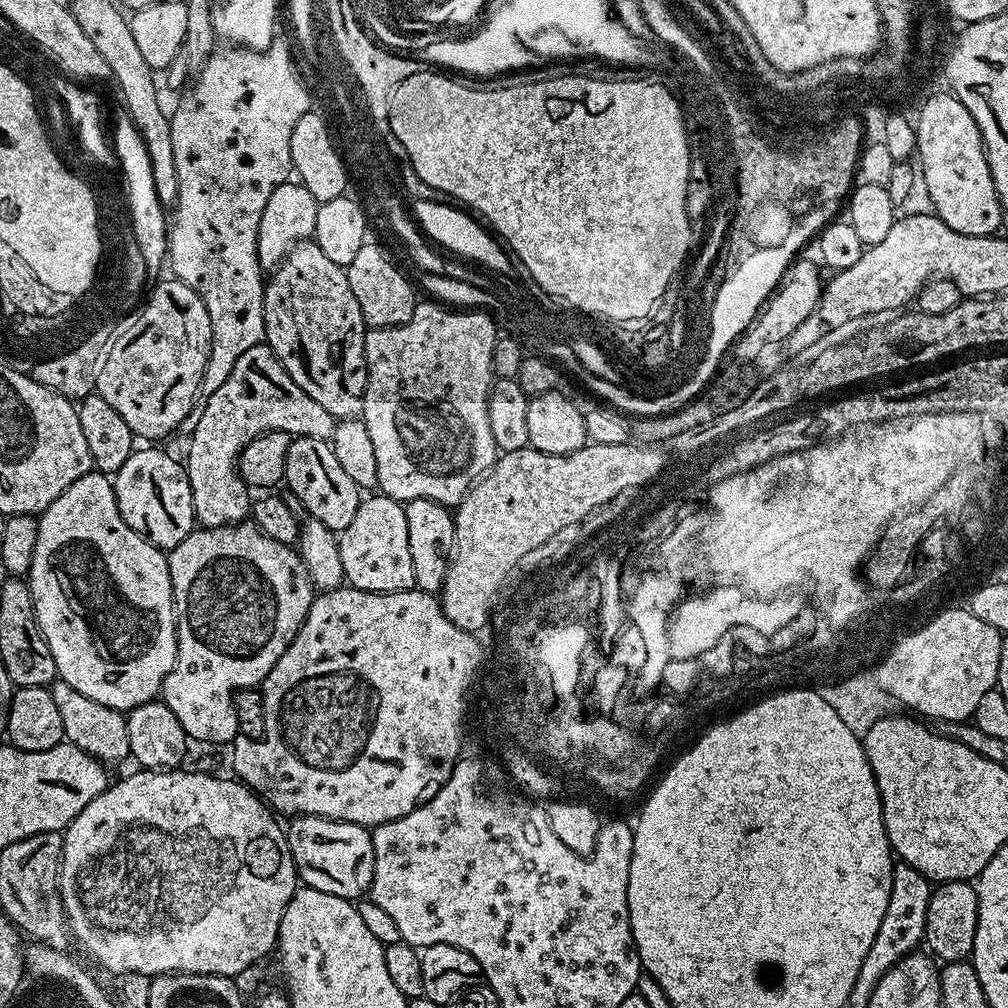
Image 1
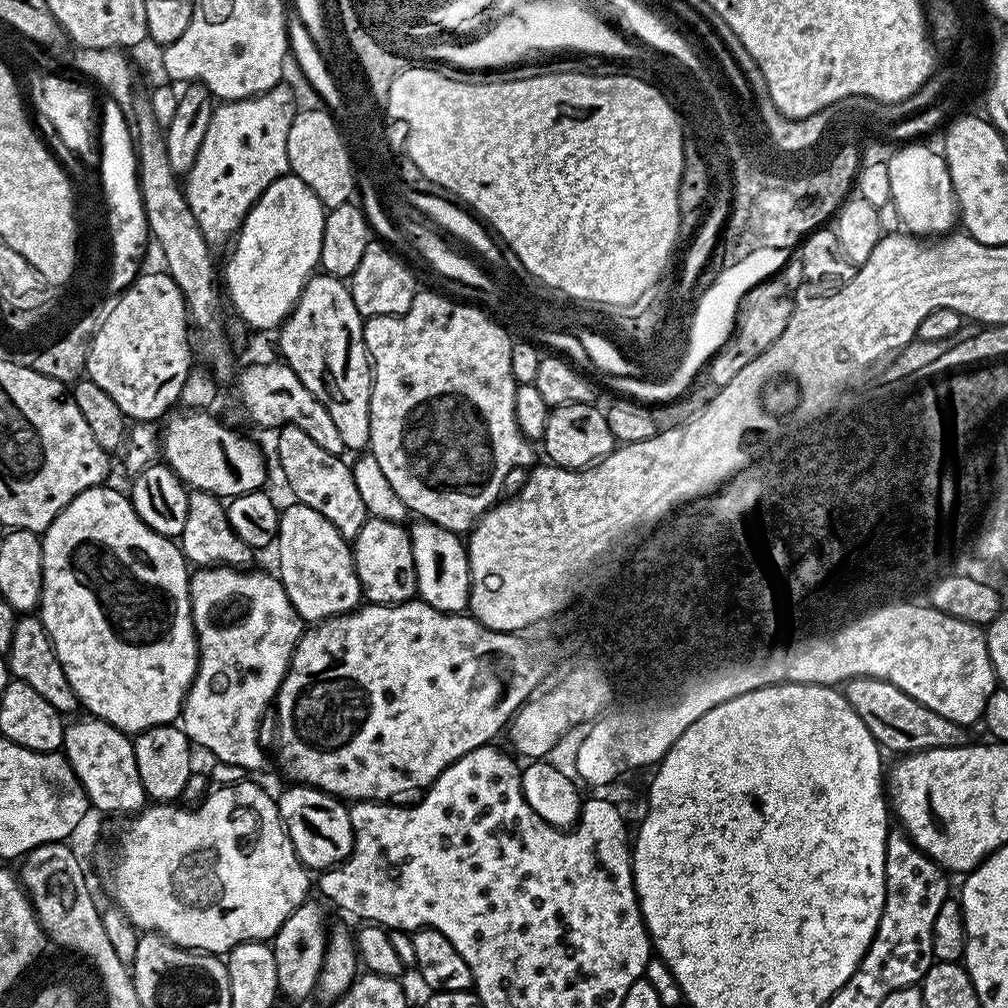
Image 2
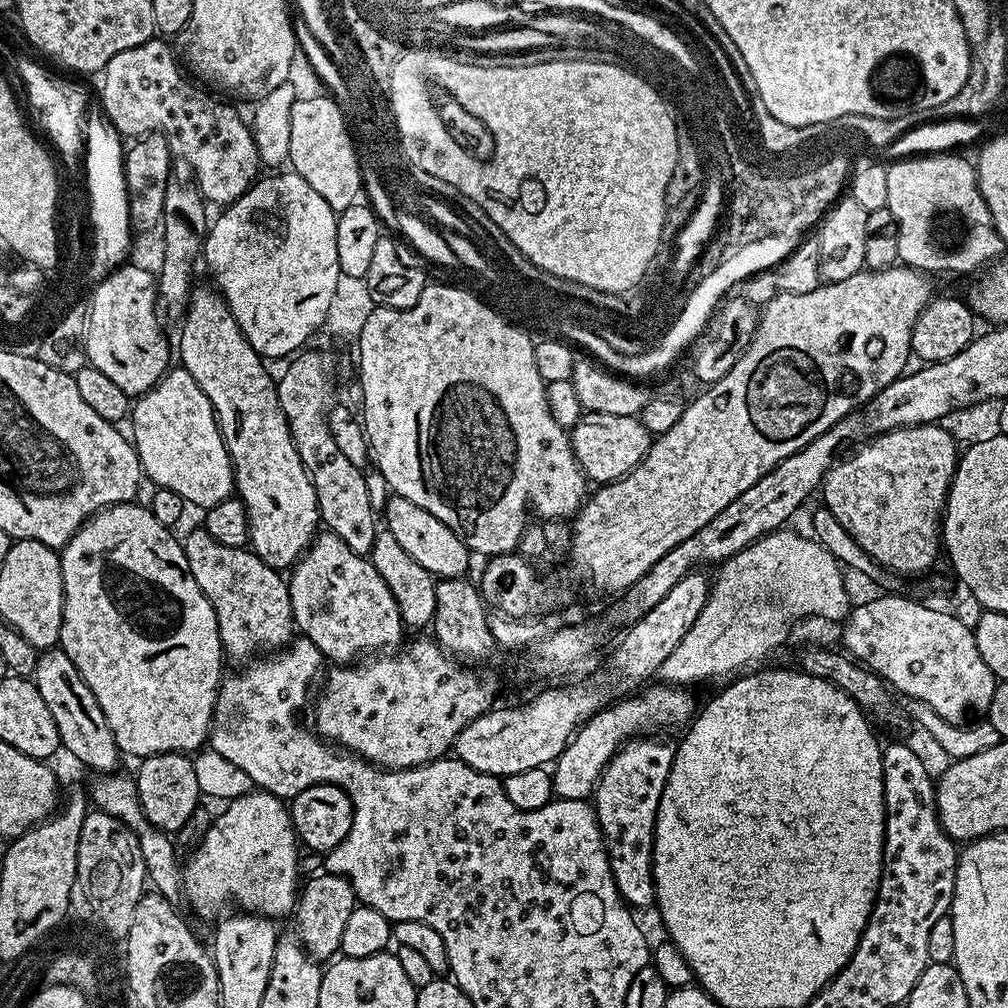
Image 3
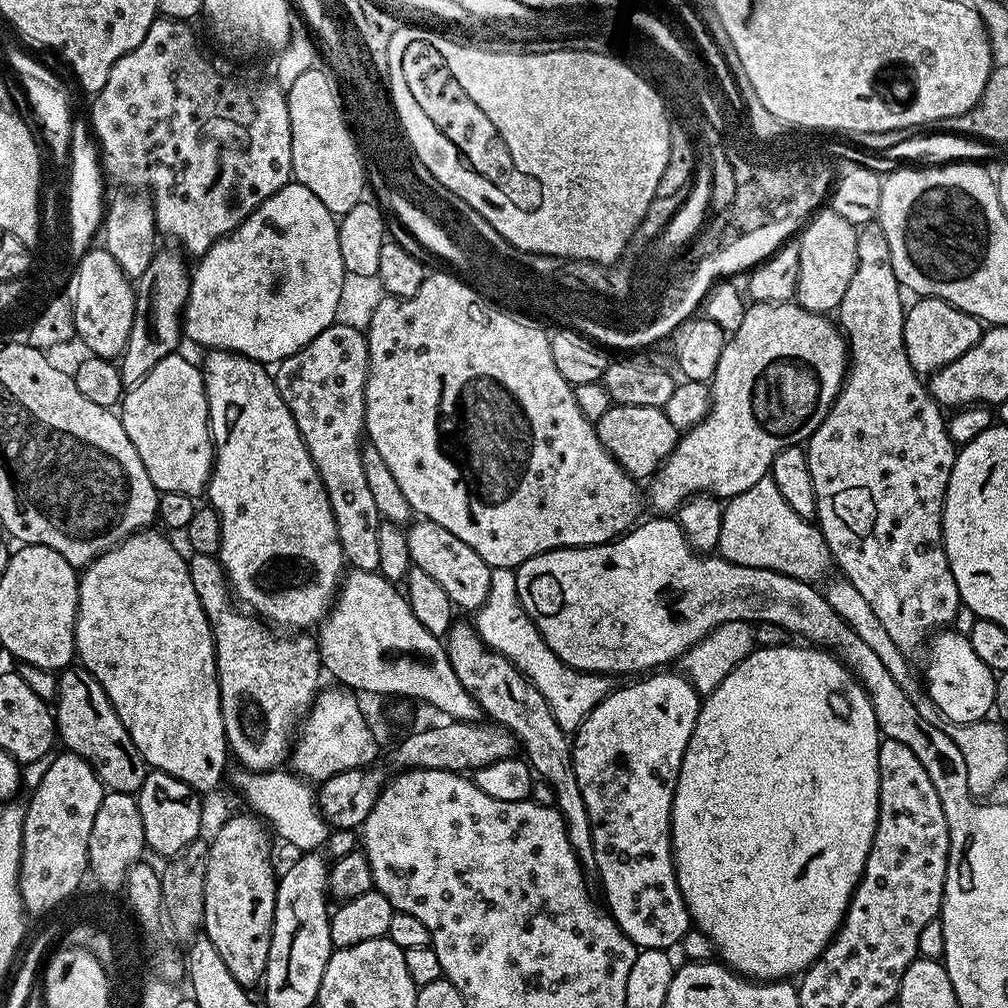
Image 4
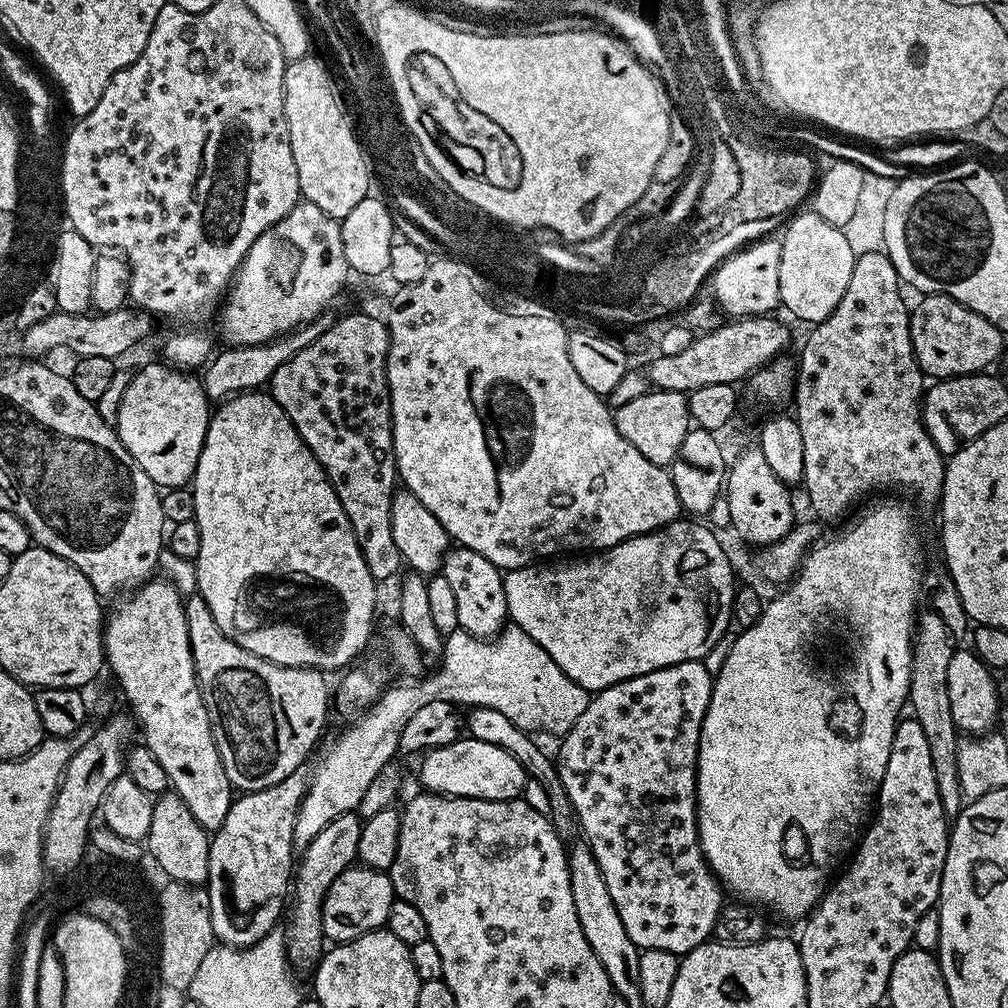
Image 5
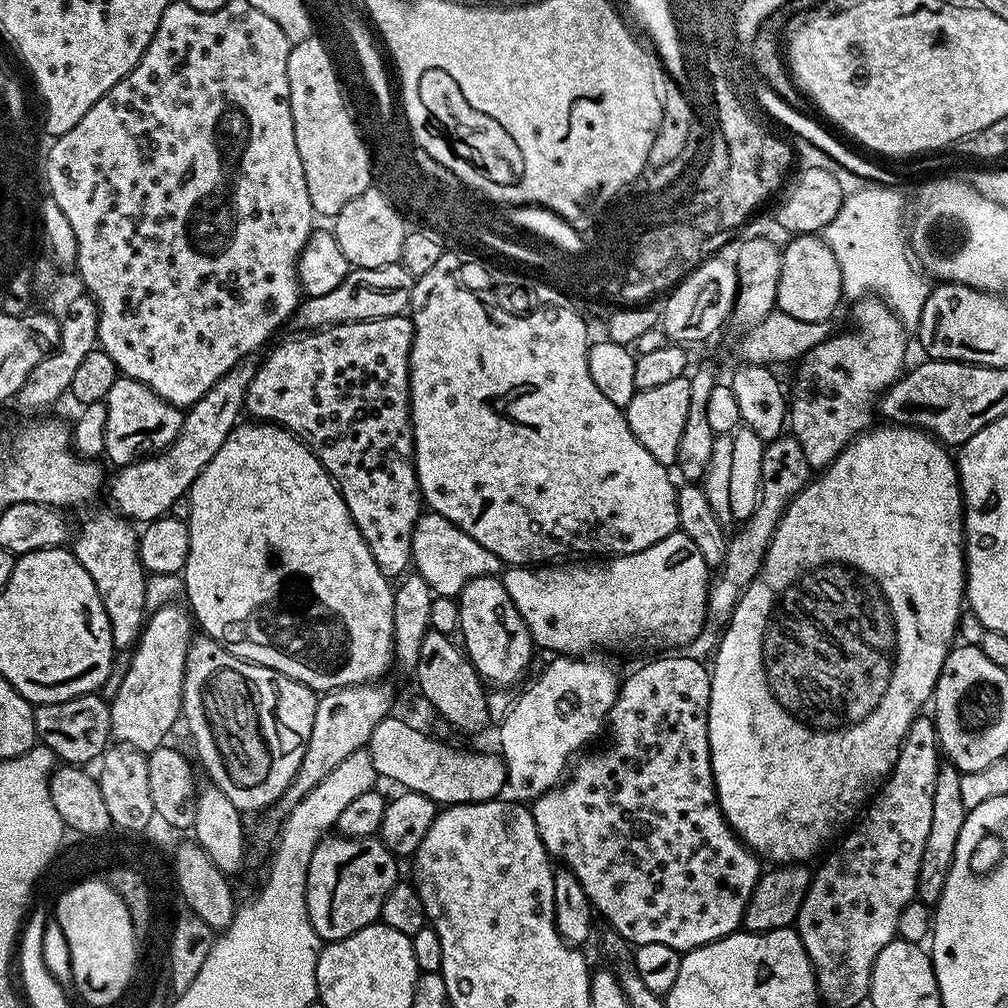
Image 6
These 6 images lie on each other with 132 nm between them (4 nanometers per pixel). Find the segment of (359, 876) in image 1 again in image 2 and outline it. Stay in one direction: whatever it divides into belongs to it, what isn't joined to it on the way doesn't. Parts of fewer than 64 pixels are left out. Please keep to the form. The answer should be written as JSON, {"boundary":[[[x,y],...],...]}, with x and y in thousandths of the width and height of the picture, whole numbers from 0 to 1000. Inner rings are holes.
{"boundary":[[[291,777],[286,781],[290,782],[276,790],[278,813],[296,851],[307,863],[332,861],[349,845],[349,816],[342,795],[306,778]]]}

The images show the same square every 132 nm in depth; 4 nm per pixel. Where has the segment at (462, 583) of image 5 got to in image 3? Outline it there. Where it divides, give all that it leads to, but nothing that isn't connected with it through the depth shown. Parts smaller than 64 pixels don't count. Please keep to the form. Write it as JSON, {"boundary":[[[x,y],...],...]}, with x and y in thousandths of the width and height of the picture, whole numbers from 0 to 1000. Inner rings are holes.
{"boundary":[[[389,490],[386,491],[383,502],[379,509],[379,516],[383,519],[383,527],[391,530],[391,534],[415,562],[419,562],[424,567],[429,568],[434,573],[456,573],[461,570],[464,563],[466,549],[463,542],[456,537],[454,530],[442,522],[442,518],[435,518],[427,506],[419,506],[411,502],[403,494]]]}

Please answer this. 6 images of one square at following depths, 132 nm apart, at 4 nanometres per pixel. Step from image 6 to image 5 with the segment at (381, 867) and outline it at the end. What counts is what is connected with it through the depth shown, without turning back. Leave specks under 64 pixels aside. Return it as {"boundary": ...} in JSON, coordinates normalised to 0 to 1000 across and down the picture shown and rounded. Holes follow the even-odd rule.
{"boundary":[[[346,859],[331,871],[319,895],[319,919],[322,930],[333,937],[354,933],[359,927],[380,922],[385,915],[391,892],[389,870],[376,861]]]}

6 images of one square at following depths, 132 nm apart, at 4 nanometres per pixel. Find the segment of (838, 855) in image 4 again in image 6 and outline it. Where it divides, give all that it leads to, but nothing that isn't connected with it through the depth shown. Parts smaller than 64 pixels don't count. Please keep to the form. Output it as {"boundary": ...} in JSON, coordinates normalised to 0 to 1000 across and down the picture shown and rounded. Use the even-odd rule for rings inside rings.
{"boundary":[[[900,423],[877,424],[881,425],[866,424],[862,428],[854,429],[844,440],[841,440],[834,446],[828,458],[822,460],[821,463],[816,465],[816,467],[814,467],[809,474],[804,475],[802,480],[799,481],[798,487],[792,489],[784,497],[782,504],[779,506],[762,539],[761,547],[758,549],[757,560],[754,563],[754,567],[751,568],[747,575],[743,577],[742,582],[733,590],[730,603],[726,606],[726,612],[722,615],[720,622],[717,624],[716,628],[718,628],[718,632],[715,633],[714,640],[710,643],[710,656],[708,656],[707,659],[704,659],[706,684],[704,685],[704,704],[702,705],[702,731],[704,732],[706,771],[711,778],[710,795],[714,797],[716,808],[720,812],[722,818],[726,820],[727,825],[729,825],[751,849],[757,851],[759,854],[766,853],[762,855],[765,855],[770,859],[802,855],[802,852],[804,852],[805,849],[812,848],[813,844],[816,846],[818,842],[820,842],[822,838],[824,838],[826,834],[828,834],[830,830],[832,830],[834,826],[836,826],[838,822],[850,813],[851,807],[858,801],[862,791],[864,791],[866,787],[876,779],[877,775],[881,773],[882,768],[885,767],[885,761],[889,759],[889,753],[893,747],[893,741],[895,740],[897,729],[903,720],[903,716],[907,716],[909,711],[914,709],[916,702],[913,701],[915,701],[920,694],[922,697],[922,695],[926,693],[929,678],[933,672],[933,666],[937,660],[938,653],[945,642],[946,636],[944,636],[944,634],[947,633],[948,622],[952,619],[952,602],[955,604],[958,599],[958,592],[956,590],[956,491],[952,489],[952,469],[948,466],[948,456],[946,455],[945,449],[943,452],[943,450],[940,449],[943,447],[941,447],[938,441],[934,440],[929,434],[922,433],[920,429],[914,426],[902,425]],[[836,679],[841,679],[841,684],[839,684],[834,690],[825,690],[825,687],[831,686]]]}

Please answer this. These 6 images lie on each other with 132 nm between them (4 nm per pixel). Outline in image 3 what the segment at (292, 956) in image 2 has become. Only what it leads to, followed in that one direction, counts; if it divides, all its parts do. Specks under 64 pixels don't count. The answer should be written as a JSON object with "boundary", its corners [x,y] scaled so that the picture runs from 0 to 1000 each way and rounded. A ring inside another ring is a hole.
{"boundary":[[[318,864],[316,868],[303,881],[301,878],[297,882],[296,896],[292,902],[292,910],[294,909],[292,928],[311,952],[321,954],[336,945],[339,922],[342,921],[347,907],[355,900],[355,894],[351,887],[351,879],[347,879],[344,871],[323,864]]]}

